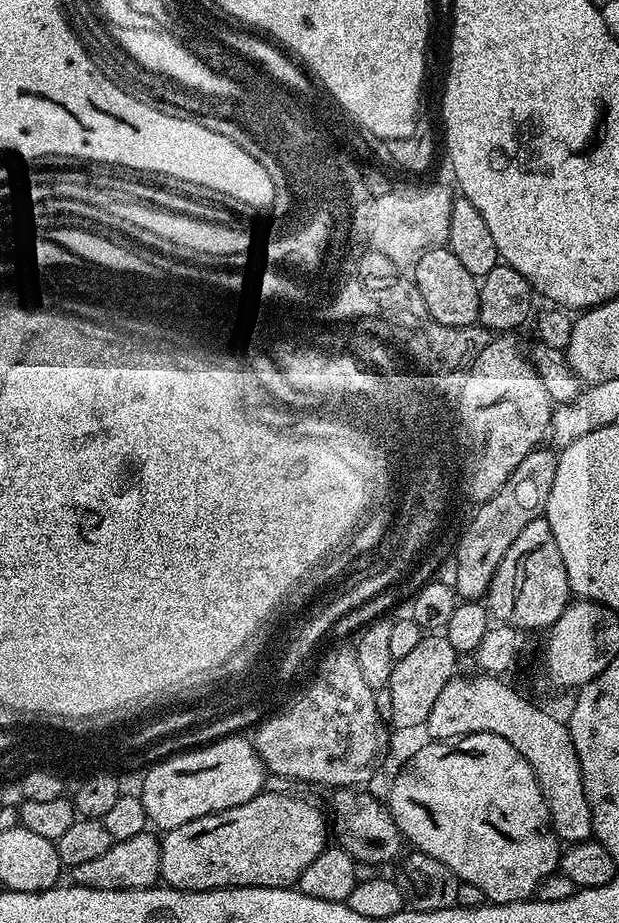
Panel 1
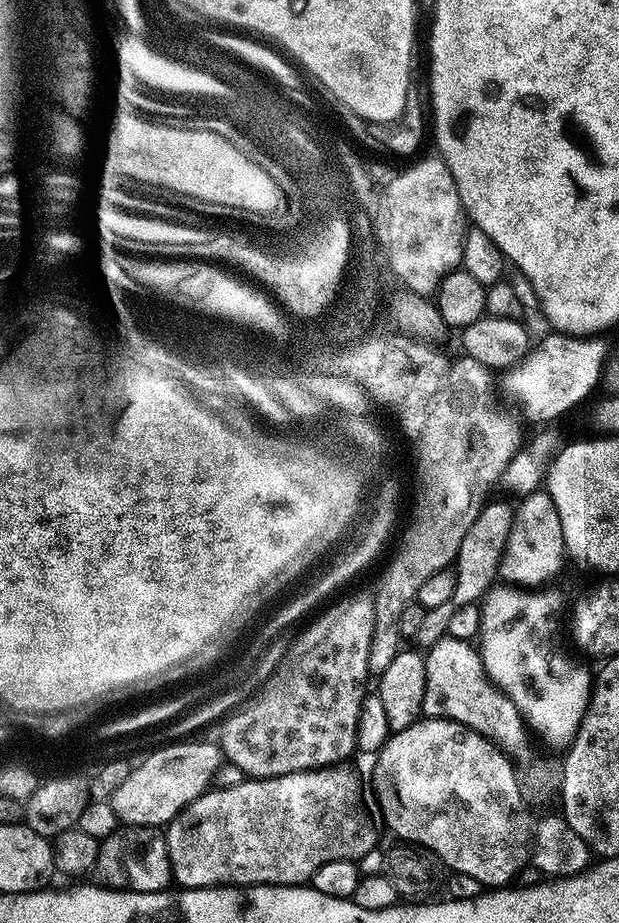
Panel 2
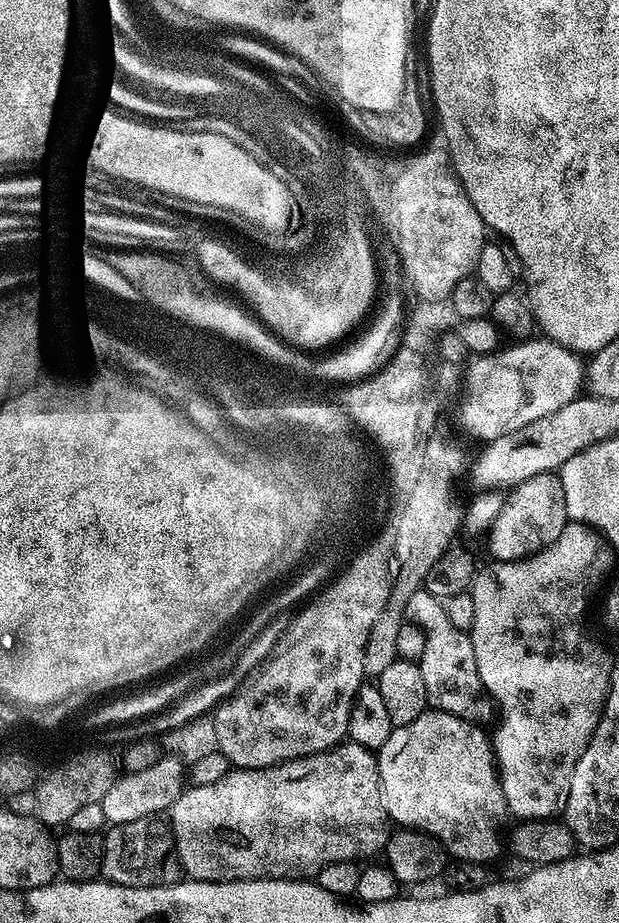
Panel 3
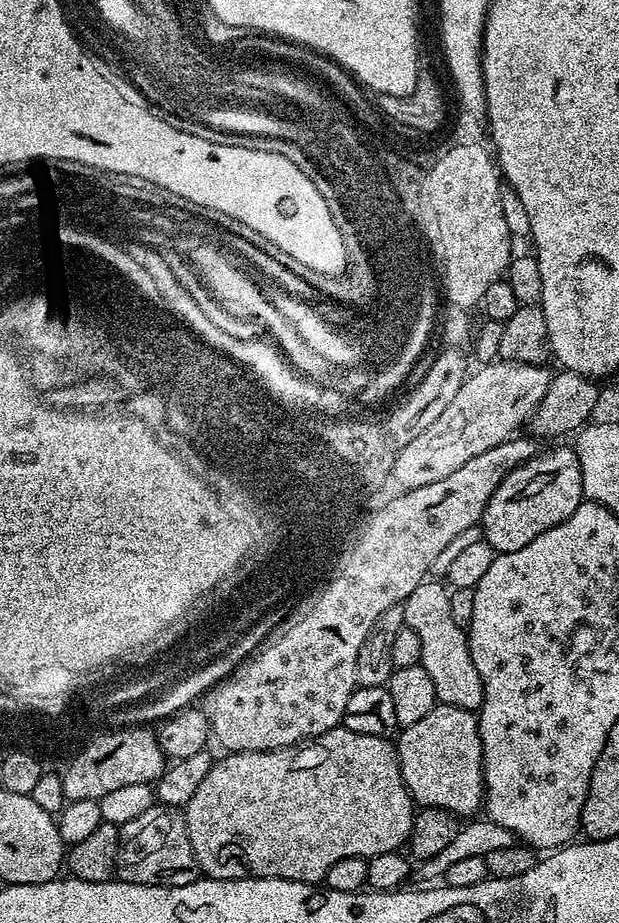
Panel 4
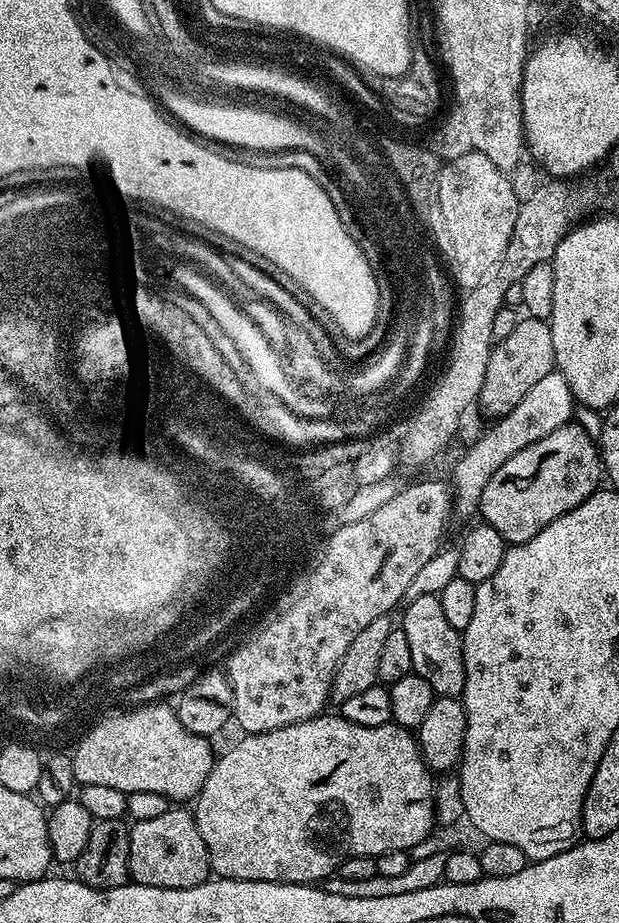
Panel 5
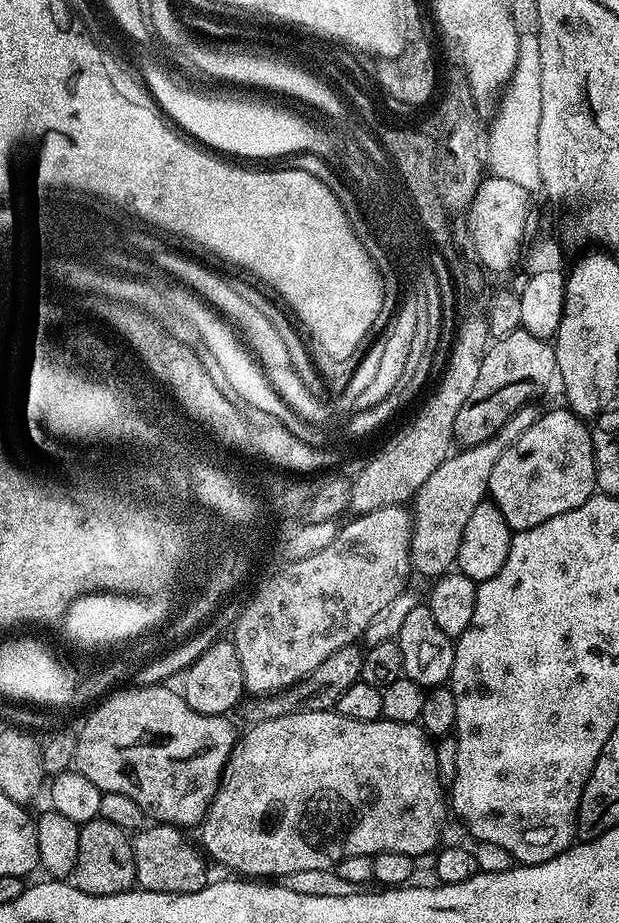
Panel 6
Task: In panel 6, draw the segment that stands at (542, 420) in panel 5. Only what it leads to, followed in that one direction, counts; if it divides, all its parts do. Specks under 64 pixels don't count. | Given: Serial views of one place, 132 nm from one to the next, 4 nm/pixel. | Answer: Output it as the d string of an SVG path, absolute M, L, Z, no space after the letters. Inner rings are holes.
M532 406L520 408L508 419L502 430L496 436L492 436L487 443L479 444L474 448L464 448L460 450L460 453L457 451L455 454L449 455L448 460L442 462L442 466L438 466L438 470L434 470L434 474L430 474L430 478L426 478L426 482L422 482L410 508L412 514L410 558L412 559L413 573L421 572L424 576L439 578L456 564L456 555L462 546L462 530L466 530L466 522L470 522L470 514L474 514L474 506L485 503L488 496L490 470L494 470L494 462L498 462L498 458L504 453L504 450L510 447L536 420L538 412L537 409L534 409L535 407Z

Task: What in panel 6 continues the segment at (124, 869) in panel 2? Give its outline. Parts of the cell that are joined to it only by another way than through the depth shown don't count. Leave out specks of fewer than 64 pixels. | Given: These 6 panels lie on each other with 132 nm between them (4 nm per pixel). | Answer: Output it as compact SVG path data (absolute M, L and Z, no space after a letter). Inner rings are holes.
M156 822L151 826L139 829L131 837L137 885L145 892L158 894L194 894L207 886L210 876L203 858L200 857L201 849L196 849L175 824Z

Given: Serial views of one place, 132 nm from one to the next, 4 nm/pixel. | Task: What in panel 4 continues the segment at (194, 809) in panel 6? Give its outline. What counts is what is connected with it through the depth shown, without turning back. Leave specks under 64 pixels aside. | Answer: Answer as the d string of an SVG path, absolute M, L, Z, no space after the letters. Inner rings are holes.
M151 727L117 728L104 730L84 749L77 751L70 768L62 772L64 798L70 800L94 800L99 802L110 790L118 790L131 784L152 784L164 773L166 757L160 748L157 733Z

